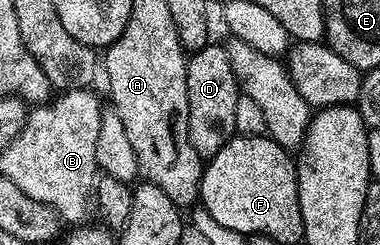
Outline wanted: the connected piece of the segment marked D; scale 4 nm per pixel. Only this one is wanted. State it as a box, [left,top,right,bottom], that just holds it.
[187,45,239,161]

